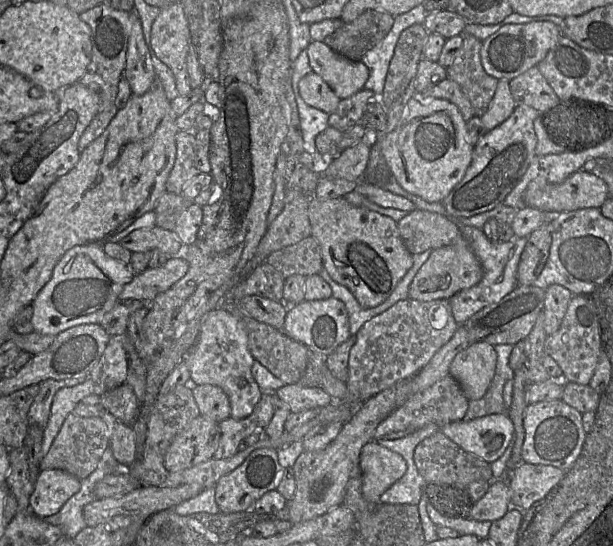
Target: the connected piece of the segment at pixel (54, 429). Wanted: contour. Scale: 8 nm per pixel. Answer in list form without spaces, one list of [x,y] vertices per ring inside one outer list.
[[[88,378],[83,383],[58,390],[53,398],[49,420],[44,428],[41,445],[42,456],[49,451],[66,417],[75,406],[89,395],[97,393],[97,386]]]

